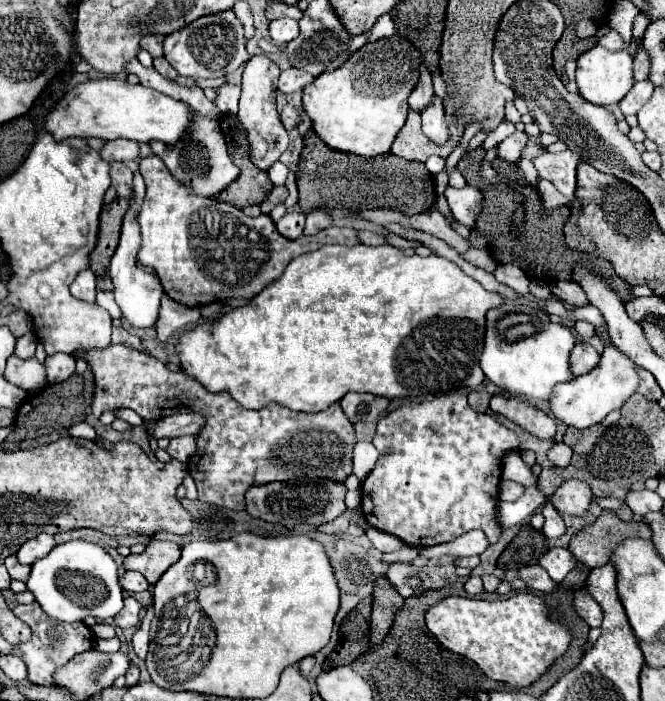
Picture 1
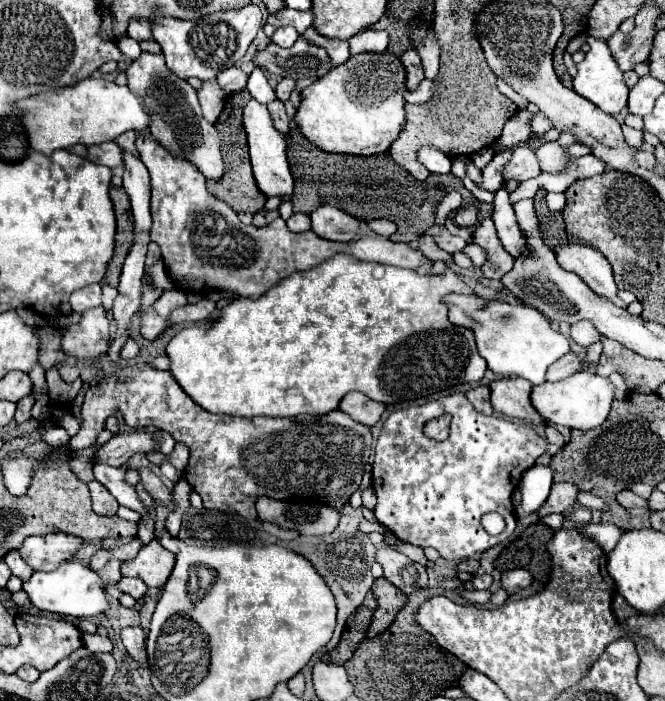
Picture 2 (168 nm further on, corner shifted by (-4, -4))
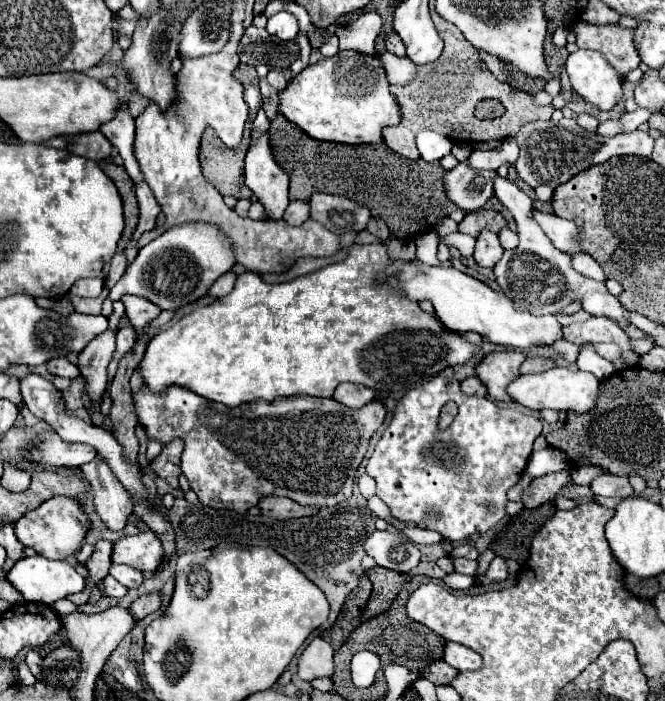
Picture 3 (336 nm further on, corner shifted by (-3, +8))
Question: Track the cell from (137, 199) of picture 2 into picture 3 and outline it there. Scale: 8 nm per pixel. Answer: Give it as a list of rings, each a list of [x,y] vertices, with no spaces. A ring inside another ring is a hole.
[[[121,104],[117,114],[105,122],[99,132],[119,150],[119,154],[125,160],[125,170],[133,180],[141,180],[141,168],[133,156],[133,136],[135,136],[135,118],[129,114],[127,104]]]

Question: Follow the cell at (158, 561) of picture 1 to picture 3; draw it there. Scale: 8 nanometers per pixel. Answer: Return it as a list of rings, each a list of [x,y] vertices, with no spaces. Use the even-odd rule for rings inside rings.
[[[151,530],[139,532],[135,536],[123,536],[113,544],[111,560],[141,572],[153,572],[163,560],[163,546]]]

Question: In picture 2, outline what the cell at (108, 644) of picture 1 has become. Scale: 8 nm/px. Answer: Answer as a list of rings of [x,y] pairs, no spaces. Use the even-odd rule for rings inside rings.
[[[82,634],[82,640],[90,652],[112,652],[112,648],[114,648],[112,640],[106,636],[100,636],[100,634]]]

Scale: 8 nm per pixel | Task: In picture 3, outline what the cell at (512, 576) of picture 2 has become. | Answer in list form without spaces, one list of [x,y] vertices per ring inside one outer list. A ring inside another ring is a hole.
[[[495,558],[489,566],[489,570],[483,574],[483,576],[475,576],[475,582],[477,584],[491,584],[491,582],[501,582],[507,578],[507,566],[505,566],[505,560],[503,558]]]

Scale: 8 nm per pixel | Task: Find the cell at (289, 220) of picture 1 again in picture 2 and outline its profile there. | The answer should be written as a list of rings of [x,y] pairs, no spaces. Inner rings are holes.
[[[292,214],[286,220],[286,224],[292,232],[306,232],[306,230],[310,230],[310,216],[308,214]]]

